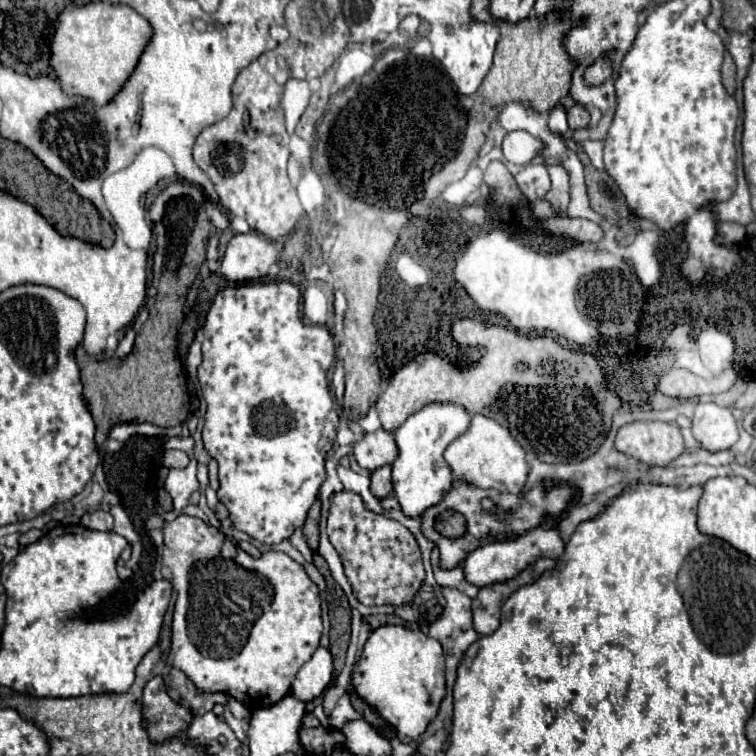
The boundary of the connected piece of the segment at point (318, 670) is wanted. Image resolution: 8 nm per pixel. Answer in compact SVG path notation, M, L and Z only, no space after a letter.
M320 646L296 674L290 694L302 702L310 702L322 696L330 680L332 680L332 654L328 648Z

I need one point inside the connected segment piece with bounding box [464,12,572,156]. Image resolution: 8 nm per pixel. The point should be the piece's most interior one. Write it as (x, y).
(530, 64)

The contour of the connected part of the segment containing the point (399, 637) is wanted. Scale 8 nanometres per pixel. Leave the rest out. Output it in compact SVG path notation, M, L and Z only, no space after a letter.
M380 626L374 630L364 646L362 658L352 674L354 690L372 706L376 712L386 718L398 732L402 742L414 742L424 734L428 724L436 718L440 702L446 696L446 678L444 678L444 656L442 646L420 630L412 630L408 626Z

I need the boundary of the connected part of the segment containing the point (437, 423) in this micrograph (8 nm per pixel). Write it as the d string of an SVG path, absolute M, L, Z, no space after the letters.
M428 404L414 412L396 432L398 456L392 462L392 484L394 496L400 510L408 518L420 518L430 506L436 506L452 488L452 472L444 462L442 454L446 446L456 440L470 426L470 414L462 406L452 404Z

